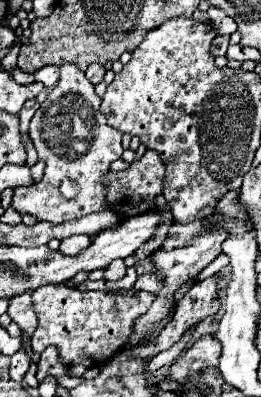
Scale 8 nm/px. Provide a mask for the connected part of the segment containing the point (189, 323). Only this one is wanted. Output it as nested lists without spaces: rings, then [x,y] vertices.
[[[206,278],[200,284],[196,284],[196,288],[192,288],[192,292],[188,292],[176,308],[176,314],[172,318],[172,322],[160,332],[160,338],[154,346],[142,346],[138,348],[138,356],[146,358],[148,354],[158,354],[162,350],[168,350],[172,344],[180,342],[182,334],[188,332],[192,326],[200,324],[204,318],[216,316],[222,302],[218,300],[220,292],[218,292],[218,278]]]

